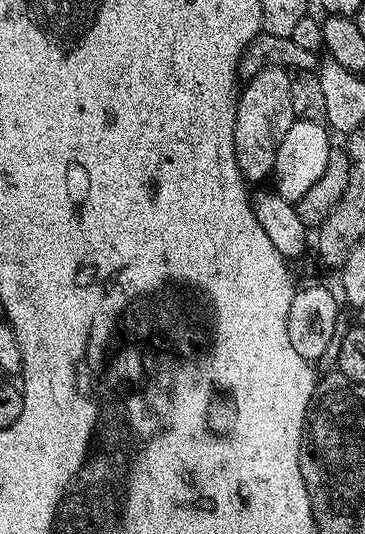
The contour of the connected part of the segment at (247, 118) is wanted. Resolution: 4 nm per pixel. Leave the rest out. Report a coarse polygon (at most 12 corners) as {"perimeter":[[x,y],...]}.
{"perimeter":[[268,68],[237,97],[235,158],[269,180],[295,117],[291,76]]}

